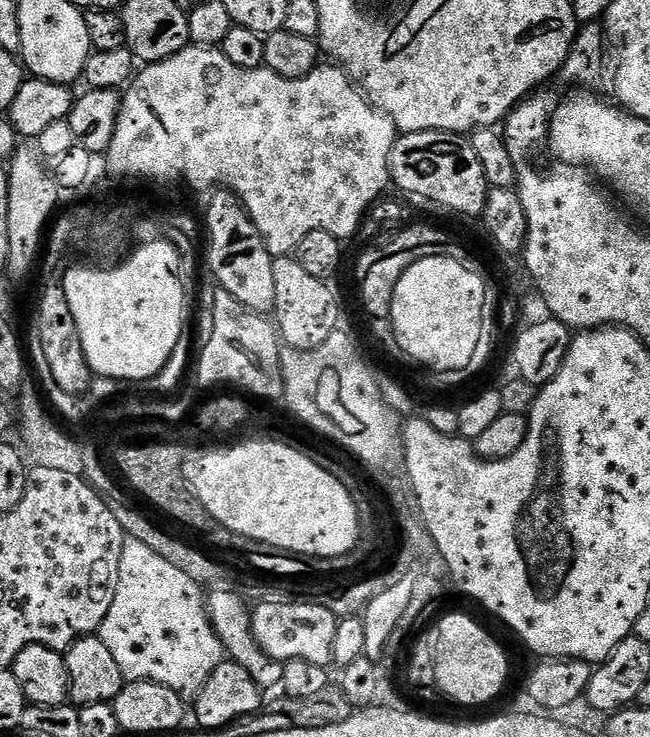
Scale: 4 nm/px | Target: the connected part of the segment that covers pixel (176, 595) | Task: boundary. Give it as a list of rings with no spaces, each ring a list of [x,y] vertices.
[[[129,538],[124,541],[122,562],[118,566],[118,586],[114,602],[98,635],[102,642],[106,642],[110,654],[114,654],[118,661],[118,670],[122,670],[125,681],[149,680],[166,686],[185,698],[196,697],[217,666],[226,660],[224,643],[208,621],[206,596],[201,585],[196,584],[178,567],[166,562],[161,555],[154,554],[145,543]]]

